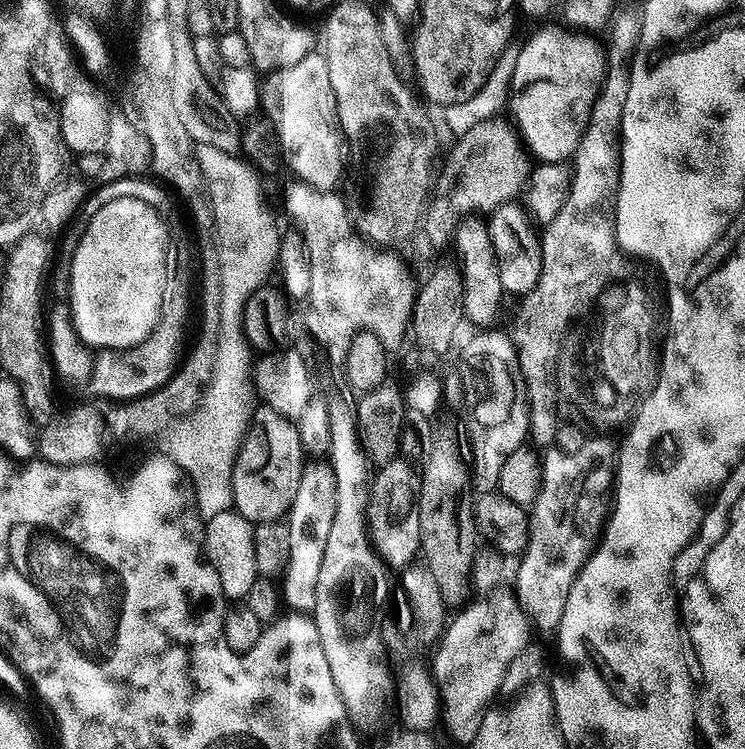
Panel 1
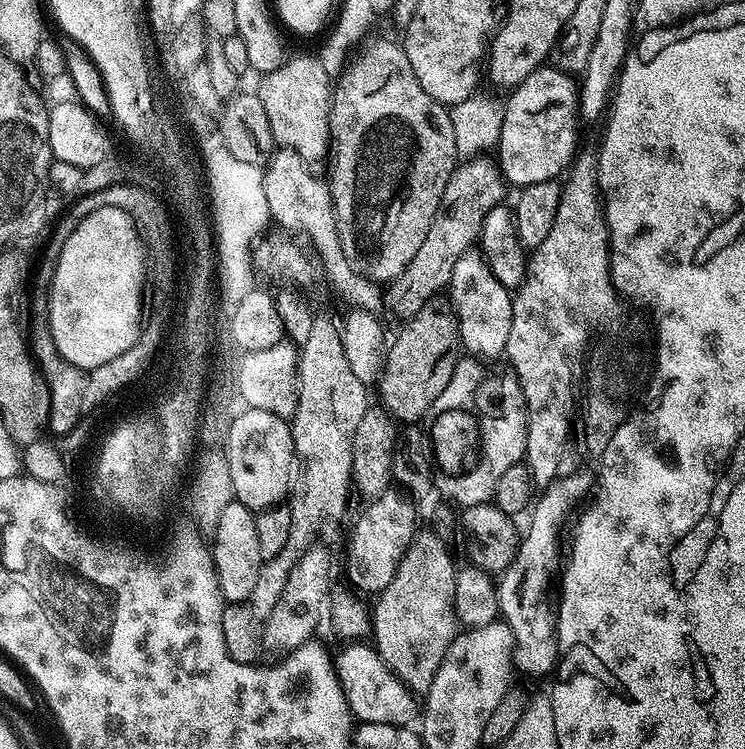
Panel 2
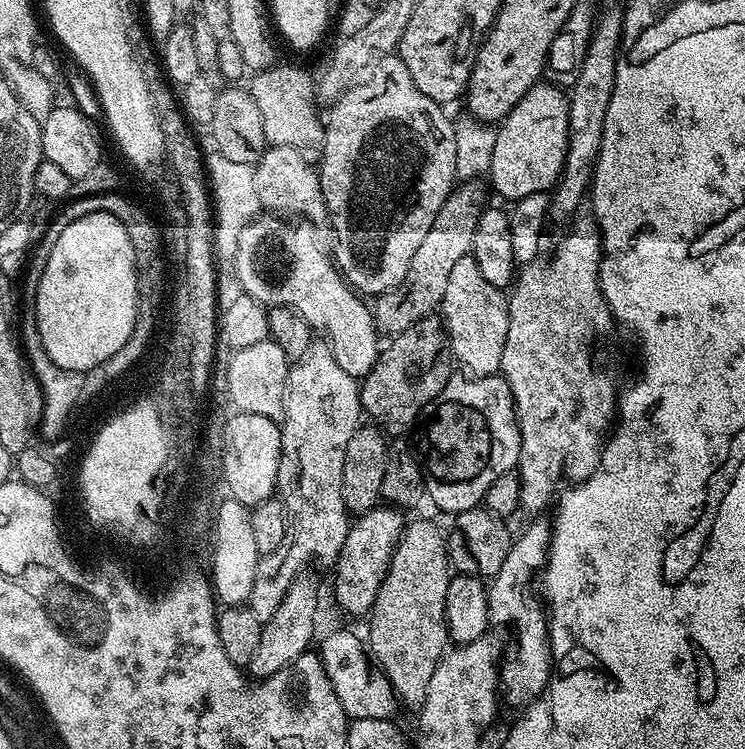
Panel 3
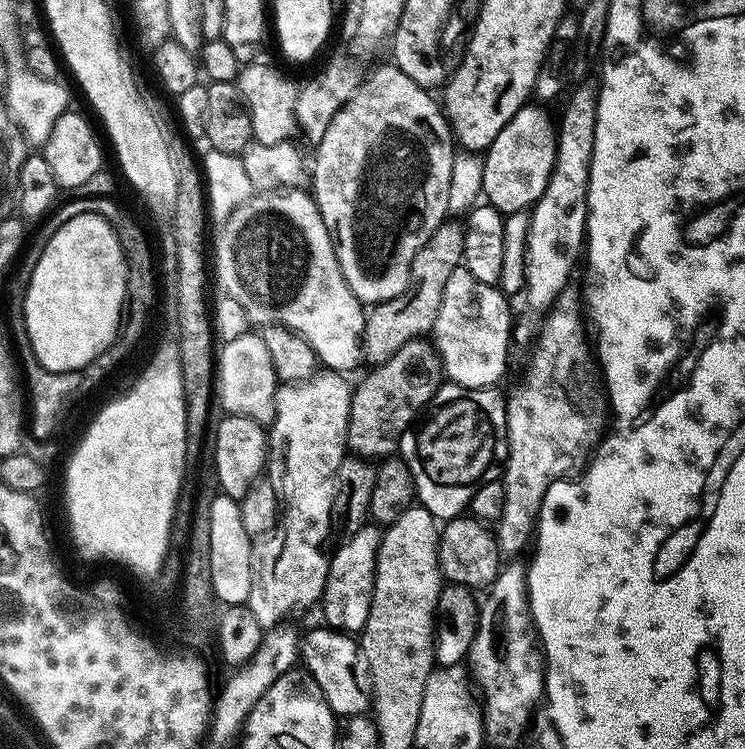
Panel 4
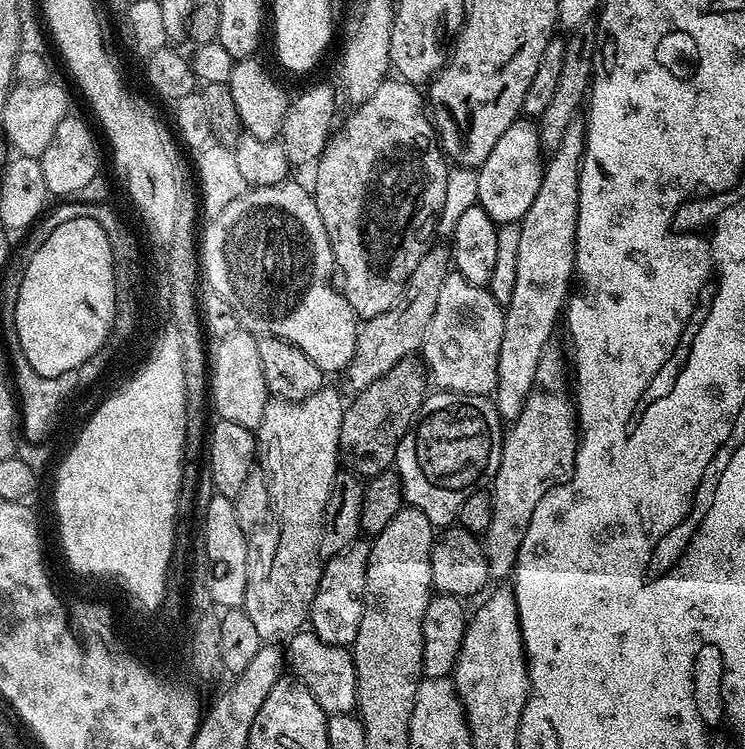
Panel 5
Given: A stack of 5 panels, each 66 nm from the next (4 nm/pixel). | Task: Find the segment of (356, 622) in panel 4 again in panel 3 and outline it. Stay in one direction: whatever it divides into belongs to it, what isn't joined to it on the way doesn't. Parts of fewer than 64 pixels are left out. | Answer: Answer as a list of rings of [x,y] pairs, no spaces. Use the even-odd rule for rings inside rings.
[[[377,506],[371,508],[366,514],[355,517],[351,521],[349,530],[344,536],[344,544],[336,557],[334,571],[336,571],[336,600],[344,612],[352,616],[367,617],[371,613],[378,590],[384,581],[384,575],[388,572],[390,558],[396,549],[396,543],[400,541],[400,535],[404,532],[406,523],[405,513],[395,506]]]

